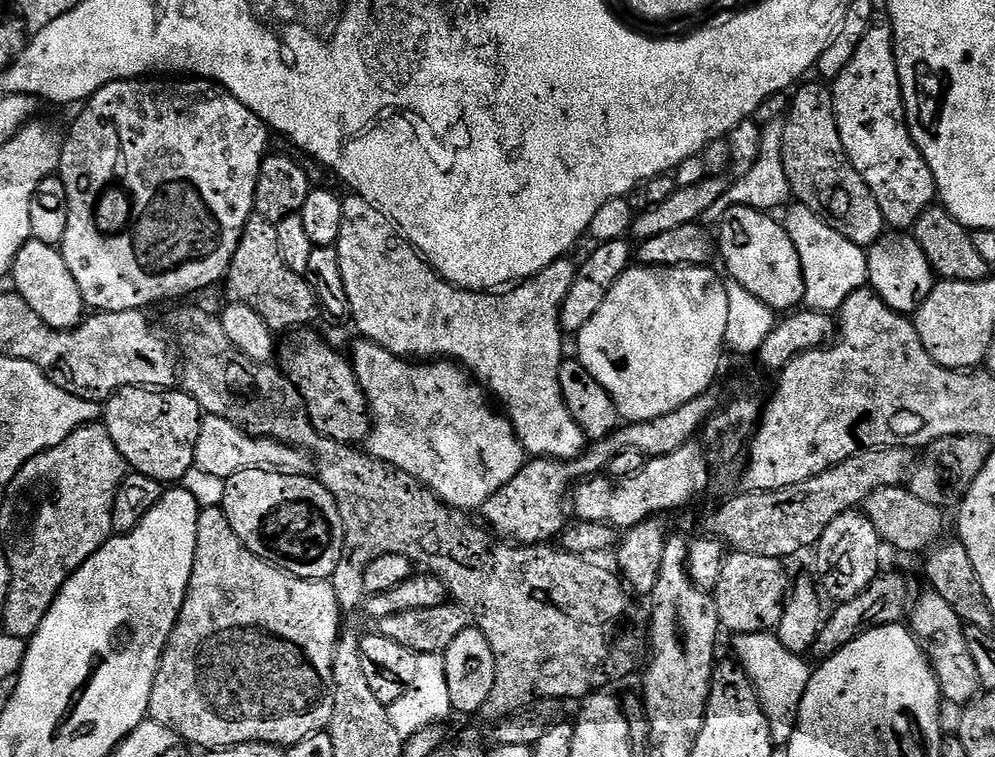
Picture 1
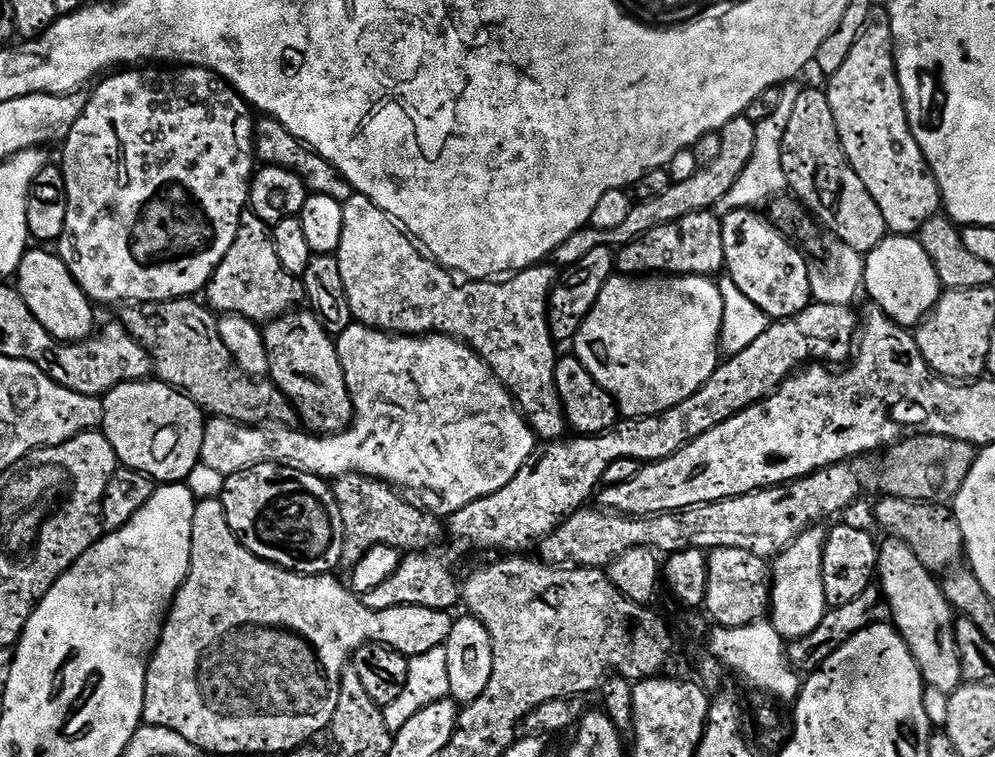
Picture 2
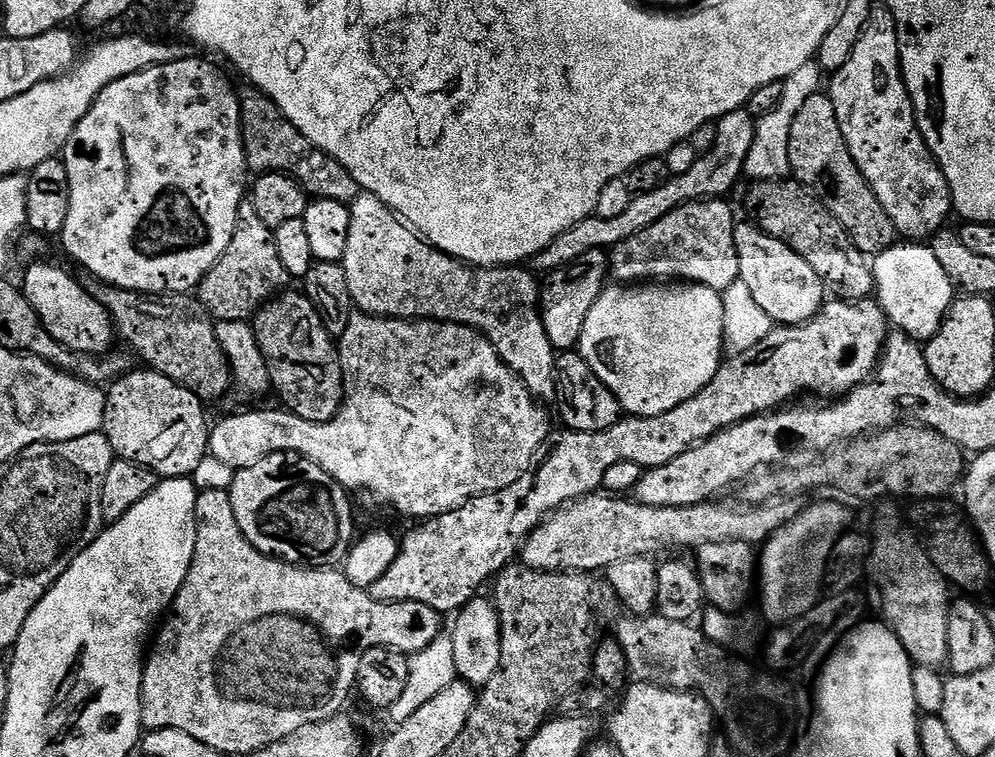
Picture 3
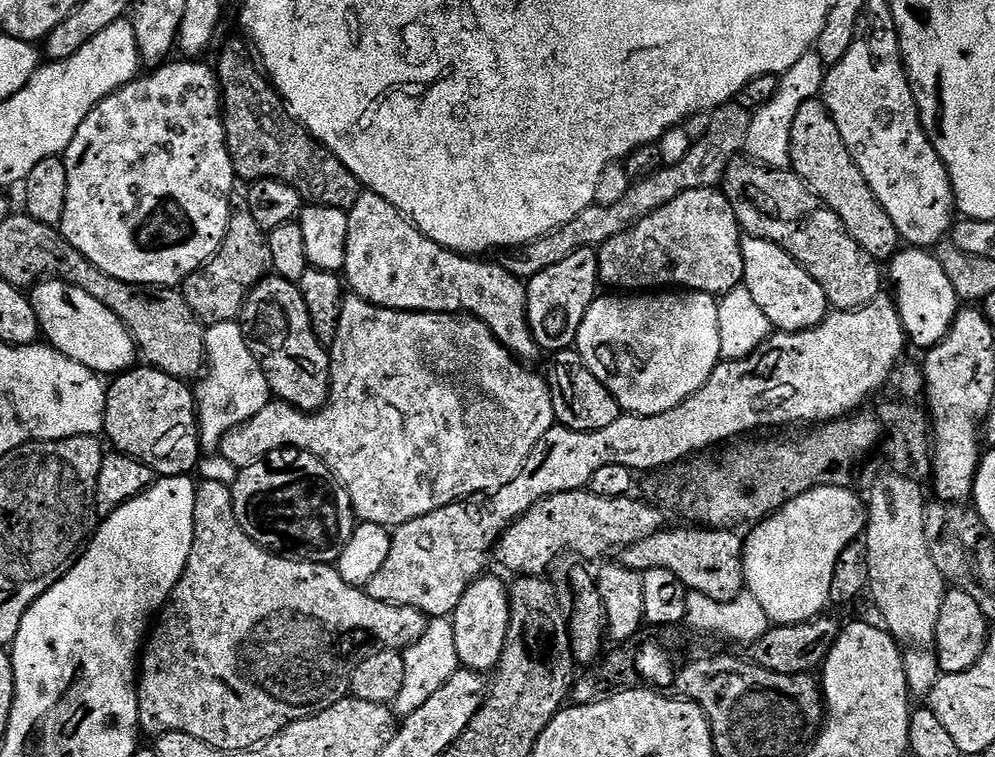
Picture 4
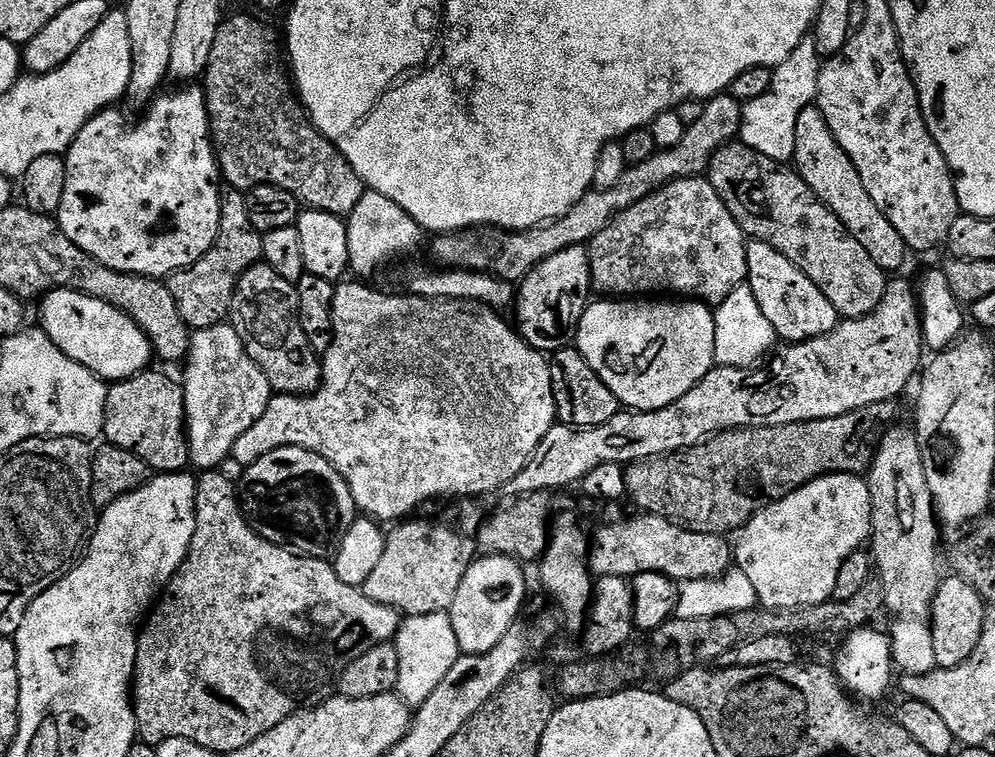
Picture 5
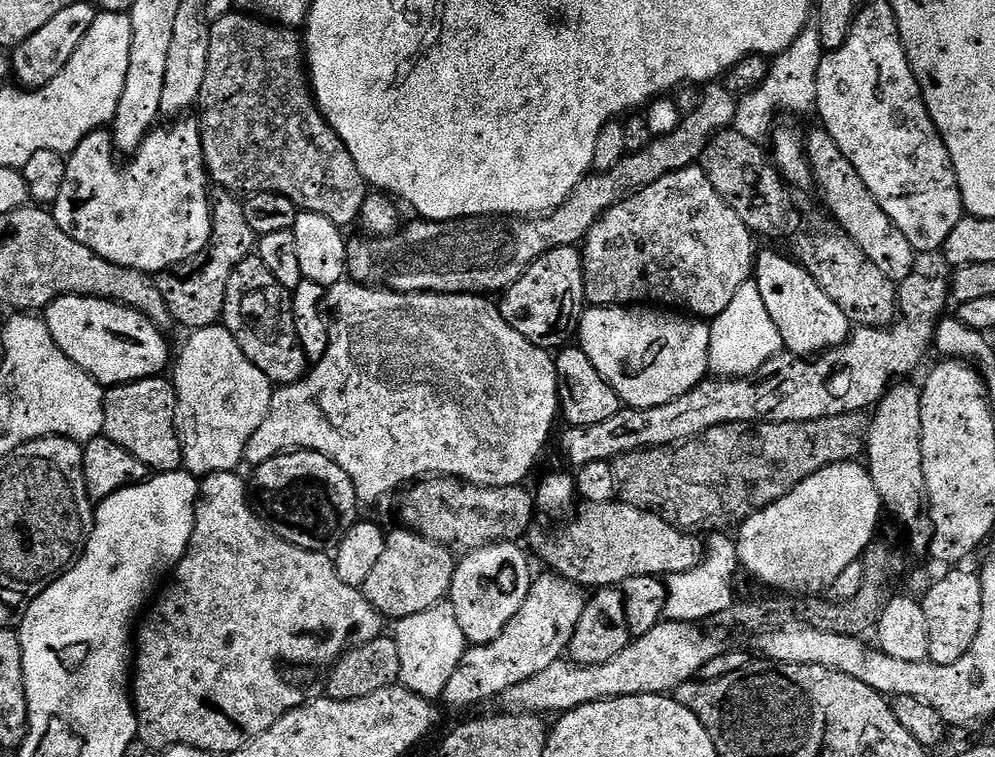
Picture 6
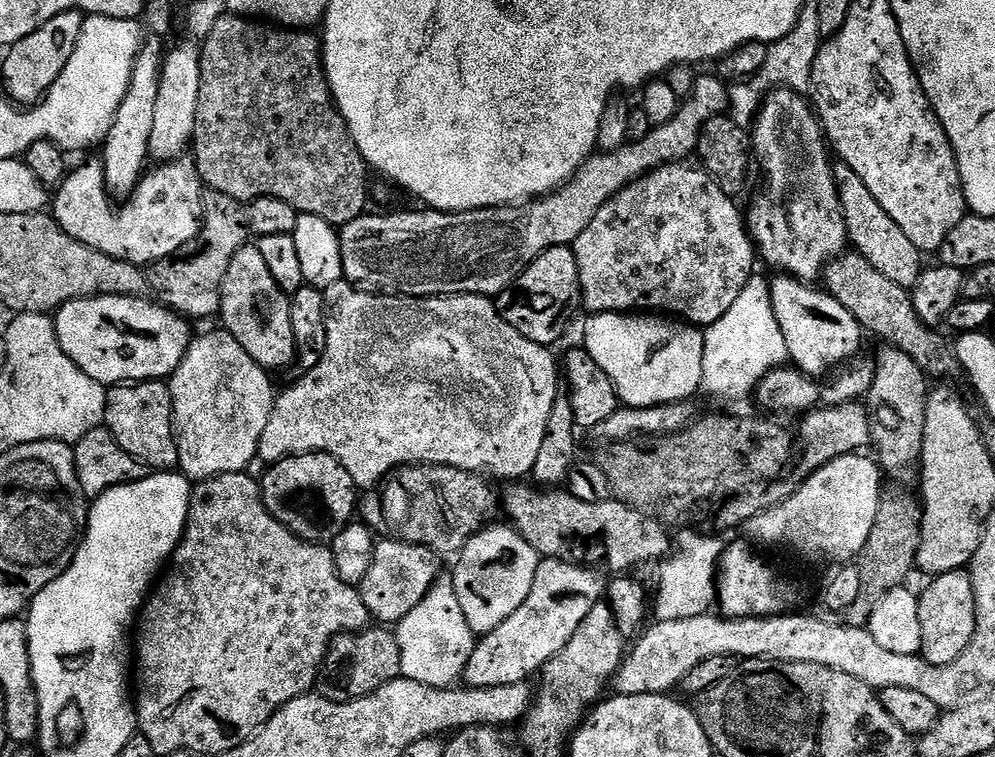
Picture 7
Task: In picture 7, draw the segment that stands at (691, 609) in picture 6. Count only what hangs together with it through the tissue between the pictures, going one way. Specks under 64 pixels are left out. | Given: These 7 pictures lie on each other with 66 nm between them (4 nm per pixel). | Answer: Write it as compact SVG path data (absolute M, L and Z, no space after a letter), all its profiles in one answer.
M696 530L681 531L684 533L680 536L679 549L667 557L665 568L660 572L660 589L654 592L654 612L659 619L698 618L705 615L717 599L716 581L722 544L712 536L699 536L692 531Z

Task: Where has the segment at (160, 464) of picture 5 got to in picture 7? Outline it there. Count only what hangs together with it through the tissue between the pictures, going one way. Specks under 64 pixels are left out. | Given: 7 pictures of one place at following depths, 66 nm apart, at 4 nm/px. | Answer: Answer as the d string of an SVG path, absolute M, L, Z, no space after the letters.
M142 380L107 389L106 414L103 427L114 434L118 446L135 460L140 460L149 470L172 470L179 465L180 455L176 445L176 430L172 423L172 389L164 380Z

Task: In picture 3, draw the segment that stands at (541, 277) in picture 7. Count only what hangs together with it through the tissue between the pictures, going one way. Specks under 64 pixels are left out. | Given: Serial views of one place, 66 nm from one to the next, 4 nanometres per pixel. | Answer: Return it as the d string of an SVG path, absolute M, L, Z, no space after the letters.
M603 248L586 250L582 258L574 258L574 262L547 273L540 289L540 317L553 349L572 350L579 345L586 314L590 314L590 306L598 302L606 287L604 279L609 279L609 276L610 256Z

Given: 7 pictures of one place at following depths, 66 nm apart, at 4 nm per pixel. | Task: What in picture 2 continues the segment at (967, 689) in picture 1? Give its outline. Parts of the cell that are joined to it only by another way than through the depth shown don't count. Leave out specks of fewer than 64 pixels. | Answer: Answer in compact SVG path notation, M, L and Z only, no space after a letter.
M888 538L881 543L877 553L877 575L888 600L891 623L908 644L908 652L925 683L951 695L964 679L956 640L956 614L949 606L943 585L928 568L922 566L908 544L899 538Z

